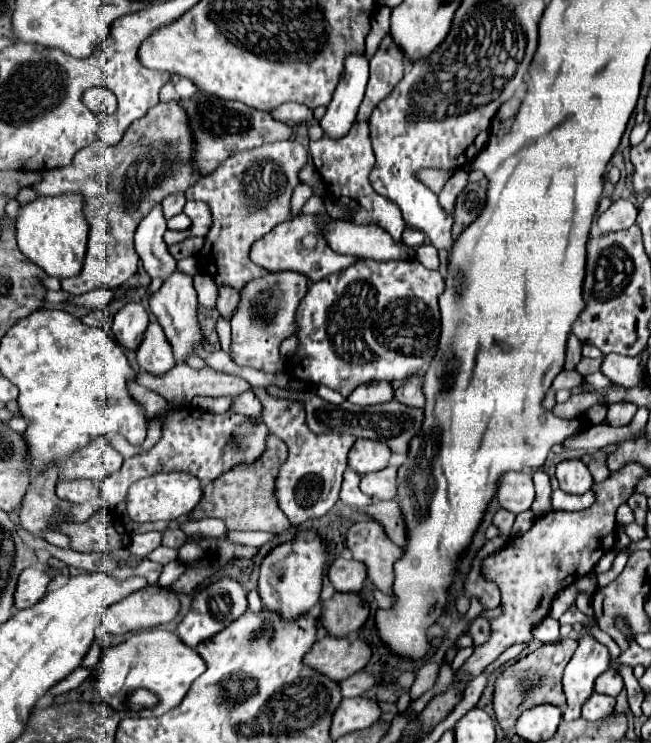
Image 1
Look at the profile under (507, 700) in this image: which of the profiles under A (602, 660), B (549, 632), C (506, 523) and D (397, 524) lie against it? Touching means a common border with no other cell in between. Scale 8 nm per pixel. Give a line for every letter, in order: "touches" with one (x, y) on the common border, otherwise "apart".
A: touches (563, 674)
B: touches (552, 641)
C: apart
D: apart

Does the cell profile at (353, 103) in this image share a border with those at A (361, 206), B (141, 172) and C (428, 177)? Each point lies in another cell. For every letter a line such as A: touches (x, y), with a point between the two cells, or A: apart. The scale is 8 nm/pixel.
A: touches (340, 137)
B: apart
C: apart

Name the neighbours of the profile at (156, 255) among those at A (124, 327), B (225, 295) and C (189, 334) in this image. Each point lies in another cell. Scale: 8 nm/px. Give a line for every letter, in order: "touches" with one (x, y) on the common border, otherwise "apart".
A: apart
B: apart
C: touches (170, 275)

